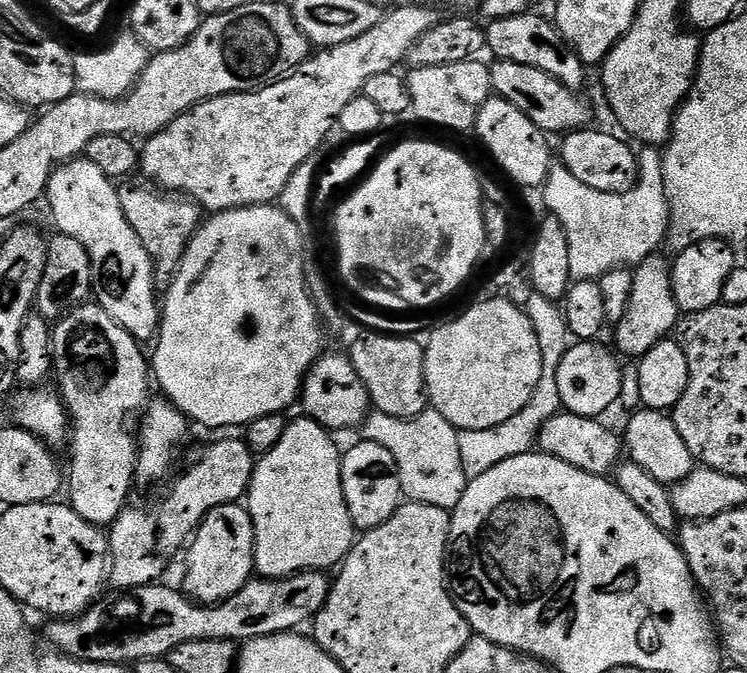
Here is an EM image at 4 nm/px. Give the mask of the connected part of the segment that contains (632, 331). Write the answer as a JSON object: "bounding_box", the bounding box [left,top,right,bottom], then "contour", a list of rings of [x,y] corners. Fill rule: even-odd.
{"bounding_box":[614,254,682,360],"contour":[[[660,254],[646,257],[642,263],[635,265],[632,273],[634,290],[630,290],[630,302],[626,314],[614,326],[616,332],[615,349],[623,356],[638,360],[650,351],[658,342],[669,339],[681,319],[682,313],[676,305],[672,289],[672,264],[664,261]]]}

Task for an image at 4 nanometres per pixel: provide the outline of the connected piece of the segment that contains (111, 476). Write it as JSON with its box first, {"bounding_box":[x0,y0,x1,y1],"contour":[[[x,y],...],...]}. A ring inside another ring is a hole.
{"bounding_box":[51,302,150,526],"contour":[[[89,302],[76,308],[51,329],[54,380],[60,383],[59,395],[70,421],[70,445],[72,444],[72,469],[66,472],[67,503],[86,522],[110,526],[129,507],[128,495],[136,480],[136,457],[138,455],[138,417],[150,403],[150,360],[142,349],[141,341],[131,334],[102,306]]]}

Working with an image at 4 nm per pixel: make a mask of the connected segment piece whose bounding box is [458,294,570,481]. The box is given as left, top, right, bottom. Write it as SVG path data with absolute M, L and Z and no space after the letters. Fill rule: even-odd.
M534 294L526 305L526 311L530 318L530 326L534 326L534 334L538 334L538 346L542 351L542 377L538 380L538 387L531 395L530 402L506 422L486 430L459 431L458 449L467 481L480 478L506 458L518 457L531 451L539 439L540 428L563 409L561 394L558 391L557 368L570 347L570 333L568 324L564 321L564 309L555 300L547 300Z

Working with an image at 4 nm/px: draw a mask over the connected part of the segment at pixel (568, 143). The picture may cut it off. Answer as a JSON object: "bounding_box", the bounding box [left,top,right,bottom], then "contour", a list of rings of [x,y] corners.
{"bounding_box":[558,126,640,194],"contour":[[[585,126],[569,131],[558,144],[558,160],[578,182],[590,186],[590,190],[602,190],[602,194],[626,194],[640,176],[640,162],[637,149],[632,149],[623,135],[615,136],[612,132],[603,132],[597,126]]]}

